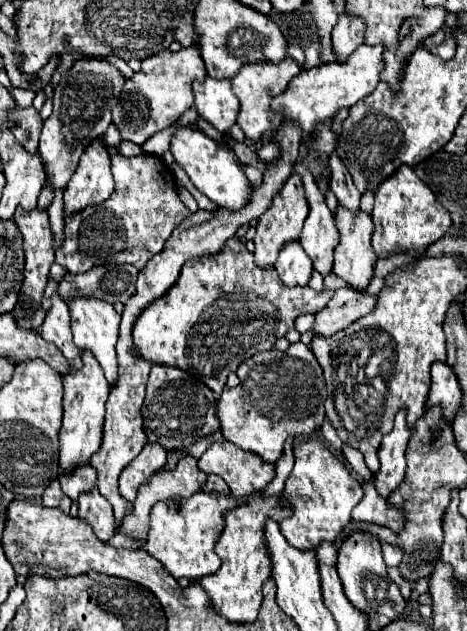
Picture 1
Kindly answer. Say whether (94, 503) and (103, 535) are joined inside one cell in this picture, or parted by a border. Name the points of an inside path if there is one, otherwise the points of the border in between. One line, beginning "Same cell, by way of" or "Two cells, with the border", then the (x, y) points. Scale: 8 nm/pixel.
Same cell, by way of (106, 532)

